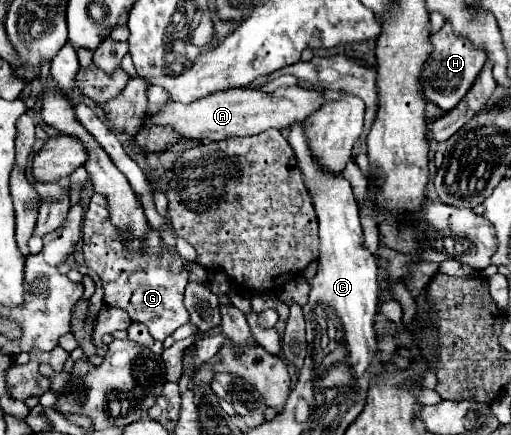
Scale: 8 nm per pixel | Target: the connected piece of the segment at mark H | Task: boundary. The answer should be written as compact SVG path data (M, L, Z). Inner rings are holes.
M448 21L444 23L444 27L438 33L432 35L432 45L434 45L434 51L422 71L422 87L424 87L424 95L428 101L432 101L440 109L448 111L448 109L456 107L458 101L468 93L468 89L476 81L476 77L482 71L488 57L486 57L484 49L472 45L472 41L454 35L452 25Z

